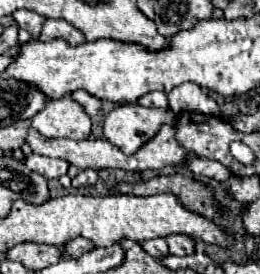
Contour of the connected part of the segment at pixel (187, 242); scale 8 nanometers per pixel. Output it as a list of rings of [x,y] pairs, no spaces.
[[[169,235],[167,243],[169,243],[169,253],[173,255],[191,255],[195,251],[195,241],[185,235]]]

